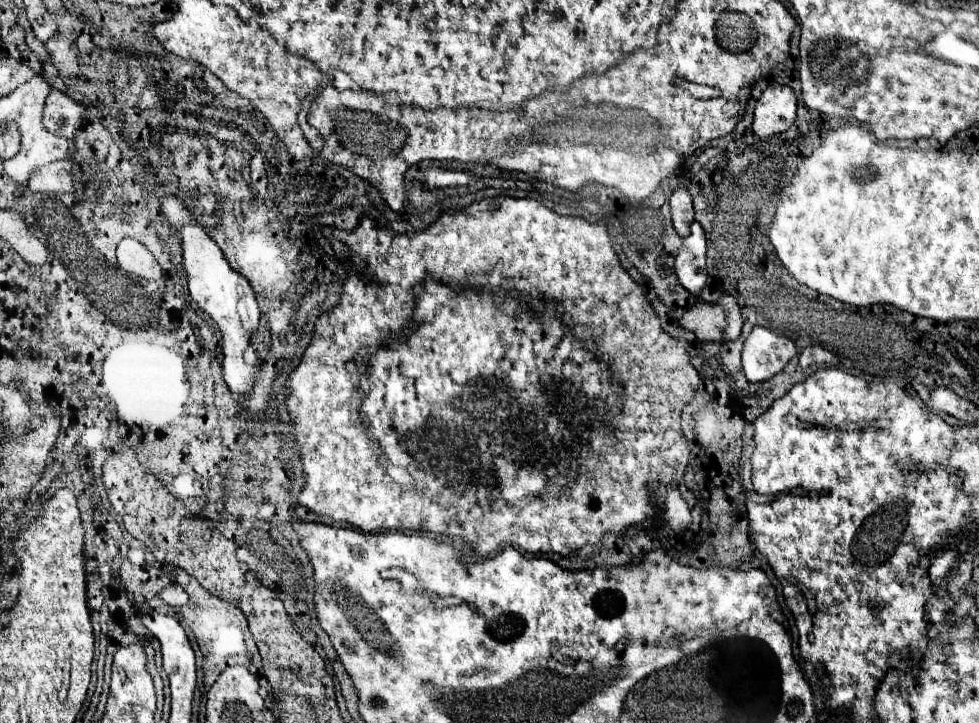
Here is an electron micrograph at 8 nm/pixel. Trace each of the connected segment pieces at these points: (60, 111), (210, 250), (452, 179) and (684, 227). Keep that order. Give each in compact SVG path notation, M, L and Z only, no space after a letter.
M51 87L45 103L45 127L51 133L61 133L61 127L69 121L69 135L75 135L81 125L85 113L85 105L77 103L69 95Z
M163 197L161 199L161 213L169 225L173 225L179 231L181 237L181 253L183 253L183 267L187 273L187 291L191 299L199 305L201 311L205 311L217 325L223 337L223 379L233 391L233 395L243 401L243 397L249 393L255 371L261 359L255 351L251 351L251 333L257 331L259 325L259 307L255 301L255 293L249 285L249 281L235 273L227 259L223 257L217 243L203 231L203 227L193 219L185 203L177 197Z
M431 167L425 171L425 183L429 187L451 187L451 185L467 185L471 173L469 171L451 171L441 167Z
M677 189L671 195L671 217L679 237L687 237L689 225L693 221L693 205L691 205L691 195L687 189Z

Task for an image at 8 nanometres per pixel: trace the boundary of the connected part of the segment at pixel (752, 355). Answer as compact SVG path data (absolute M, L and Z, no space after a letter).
M757 325L743 345L745 377L751 383L765 381L783 371L793 355L797 355L797 347L789 337Z

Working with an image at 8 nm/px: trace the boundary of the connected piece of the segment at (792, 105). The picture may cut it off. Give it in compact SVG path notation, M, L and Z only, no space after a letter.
M769 85L757 101L753 133L761 139L787 131L795 123L797 97L787 85Z

